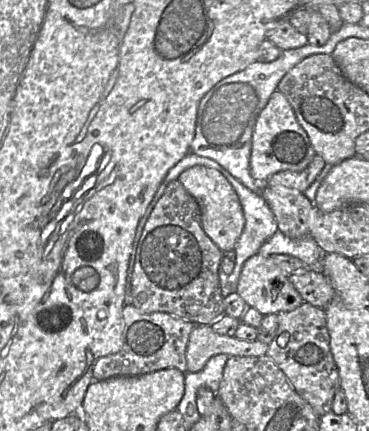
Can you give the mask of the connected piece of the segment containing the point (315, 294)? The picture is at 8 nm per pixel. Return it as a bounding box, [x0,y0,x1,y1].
[289,269,335,309]

